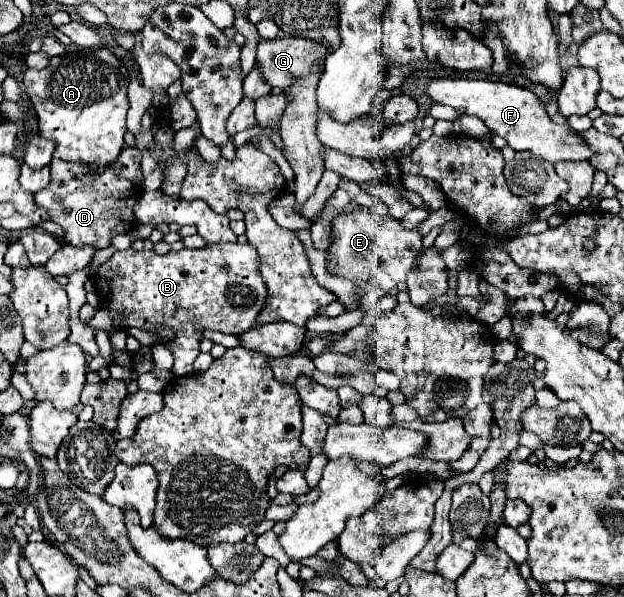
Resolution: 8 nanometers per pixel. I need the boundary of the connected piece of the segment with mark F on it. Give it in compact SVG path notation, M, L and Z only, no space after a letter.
M428 79L428 95L454 109L466 109L486 123L490 131L504 137L514 151L532 151L534 155L558 163L558 161L588 161L594 153L578 131L570 125L560 125L550 119L542 101L528 89L516 83L488 81L488 79Z

